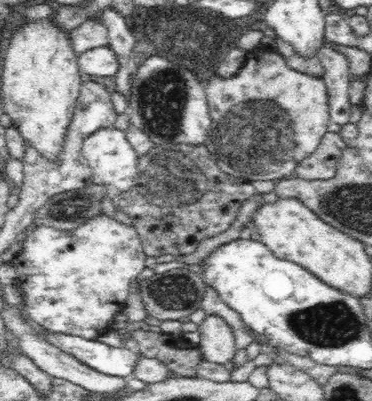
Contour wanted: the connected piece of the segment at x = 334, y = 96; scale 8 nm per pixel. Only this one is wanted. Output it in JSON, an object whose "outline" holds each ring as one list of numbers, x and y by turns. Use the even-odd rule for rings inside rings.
{"outline":[[325,45,317,49,315,55,319,57,324,69,322,78,329,94,330,121,337,125,345,125,350,122,353,106,349,102,349,75,351,74,349,62,343,54]]}

